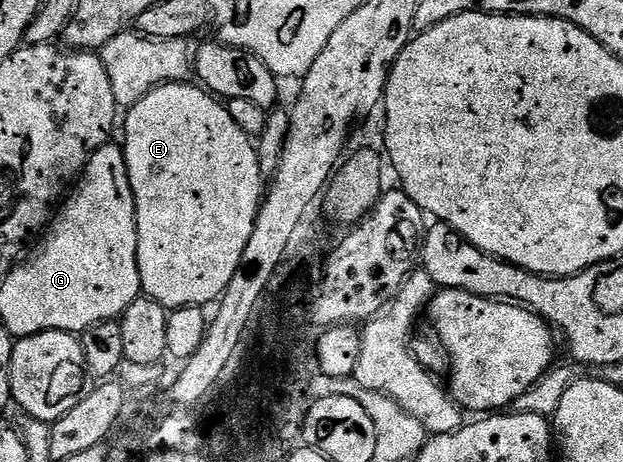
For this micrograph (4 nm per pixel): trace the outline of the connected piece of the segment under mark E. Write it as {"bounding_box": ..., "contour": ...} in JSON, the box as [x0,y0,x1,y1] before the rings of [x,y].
{"bounding_box":[125,81,264,311],"contour":[[[190,81],[181,83],[164,83],[152,89],[136,105],[125,112],[126,115],[126,164],[128,165],[128,181],[132,185],[132,197],[136,209],[136,225],[138,226],[138,272],[142,282],[142,295],[156,301],[170,311],[178,311],[181,307],[205,308],[206,303],[217,304],[228,289],[232,277],[236,277],[236,269],[240,265],[240,257],[244,257],[244,245],[248,245],[248,237],[252,237],[252,229],[256,225],[258,206],[264,194],[264,176],[262,163],[258,159],[255,140],[236,121],[232,121],[232,113],[228,113],[226,103],[211,92]]]}

